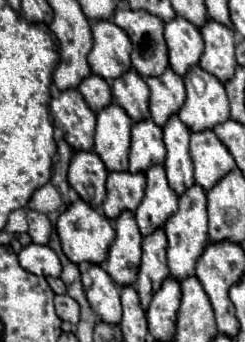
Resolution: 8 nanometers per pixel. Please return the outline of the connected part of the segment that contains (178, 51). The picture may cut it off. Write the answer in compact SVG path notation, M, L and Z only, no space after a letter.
M175 17L165 23L165 39L169 47L169 65L183 77L201 59L201 31L187 19Z

